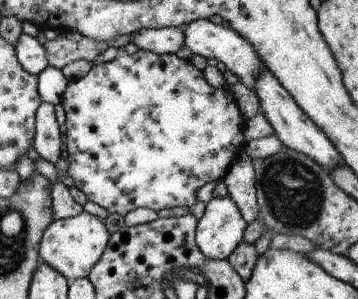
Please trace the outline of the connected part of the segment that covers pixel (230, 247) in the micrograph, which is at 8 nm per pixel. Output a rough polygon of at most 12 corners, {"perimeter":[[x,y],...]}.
{"perimeter":[[229,196],[213,197],[196,226],[207,259],[226,259],[248,222]]}

